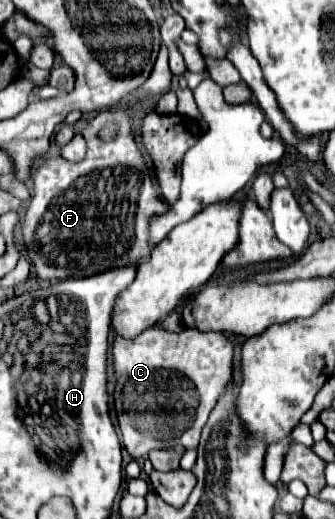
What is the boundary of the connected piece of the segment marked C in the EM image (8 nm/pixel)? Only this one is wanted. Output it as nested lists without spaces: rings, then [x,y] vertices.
[[[158,323],[132,339],[124,339],[120,335],[114,337],[114,375],[118,425],[126,431],[136,429],[136,437],[122,437],[126,451],[134,459],[146,457],[152,449],[166,449],[176,445],[196,449],[200,431],[206,425],[208,415],[232,381],[232,343],[226,339],[224,333],[200,333],[192,329],[170,333],[164,331]]]

